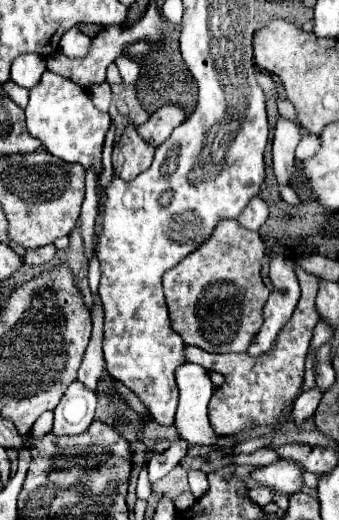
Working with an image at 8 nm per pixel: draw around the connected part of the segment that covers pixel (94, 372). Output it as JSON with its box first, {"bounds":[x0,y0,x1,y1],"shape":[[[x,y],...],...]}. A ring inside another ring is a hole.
{"bounds":[78,330,104,390],"shape":[[[92,330],[92,338],[88,344],[88,350],[84,354],[84,362],[78,370],[78,380],[90,388],[96,390],[98,380],[102,378],[102,366],[104,366],[104,358],[102,358],[102,332]]]}

